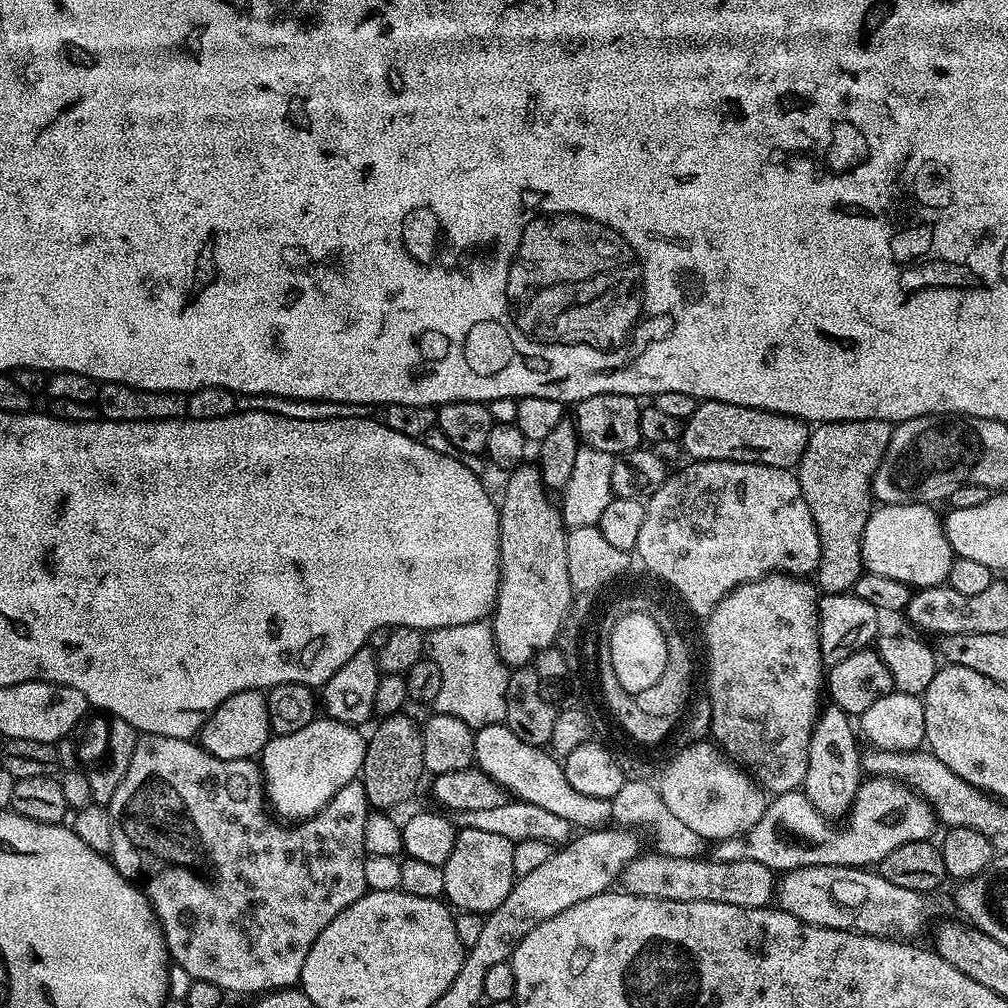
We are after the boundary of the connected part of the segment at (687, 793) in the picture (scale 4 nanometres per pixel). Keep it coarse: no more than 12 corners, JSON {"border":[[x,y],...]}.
{"border":[[715,743],[664,768],[661,798],[719,842],[743,836],[766,793]]}

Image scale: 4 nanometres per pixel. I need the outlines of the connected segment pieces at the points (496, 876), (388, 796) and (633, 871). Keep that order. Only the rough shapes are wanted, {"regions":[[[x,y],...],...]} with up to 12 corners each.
{"regions":[[[457,831],[444,863],[453,909],[493,912],[518,877],[514,842]],[[408,714],[367,737],[369,805],[393,810],[425,779],[424,734]],[[637,854],[618,877],[635,896],[766,908],[762,862]]]}

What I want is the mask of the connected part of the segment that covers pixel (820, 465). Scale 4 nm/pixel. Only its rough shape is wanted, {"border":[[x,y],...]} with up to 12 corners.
{"border":[[886,420],[817,424],[798,465],[821,593],[852,592]]}

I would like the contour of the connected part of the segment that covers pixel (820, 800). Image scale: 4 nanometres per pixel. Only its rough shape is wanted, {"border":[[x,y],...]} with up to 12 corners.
{"border":[[823,709],[802,791],[825,818],[847,817],[862,752],[848,713]]}

